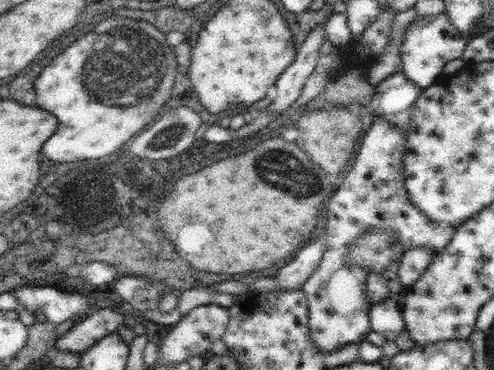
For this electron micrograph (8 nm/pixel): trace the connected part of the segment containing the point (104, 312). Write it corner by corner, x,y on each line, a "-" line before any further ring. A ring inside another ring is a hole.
95,308
84,321
64,327
56,336
56,347
81,353
105,335
116,332
124,319
113,308

